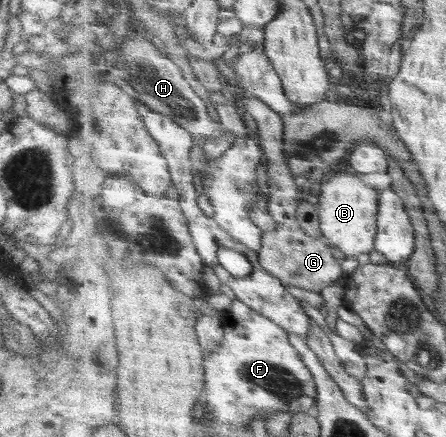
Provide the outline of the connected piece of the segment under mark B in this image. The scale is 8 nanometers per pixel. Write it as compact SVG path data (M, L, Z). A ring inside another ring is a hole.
M339 168L323 183L322 194L316 201L320 212L322 234L347 257L358 257L376 250L378 216L381 212L380 190L363 183L352 169Z

